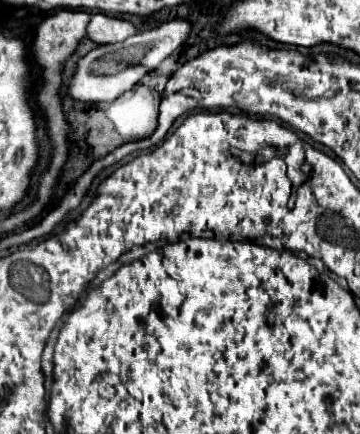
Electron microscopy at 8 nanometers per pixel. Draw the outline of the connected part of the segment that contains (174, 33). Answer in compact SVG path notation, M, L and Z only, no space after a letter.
M174 19L174 21L162 23L156 29L136 33L122 43L100 45L100 47L92 49L90 53L86 53L84 57L78 59L72 79L64 85L64 95L68 95L74 101L82 101L82 103L114 101L124 91L130 91L144 75L148 75L152 69L156 69L172 51L182 47L190 33L190 27L192 25L188 21Z

